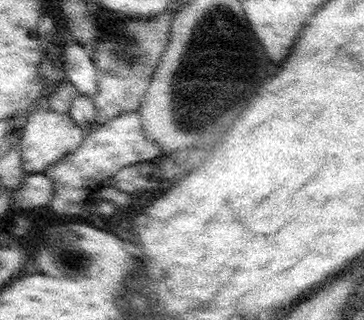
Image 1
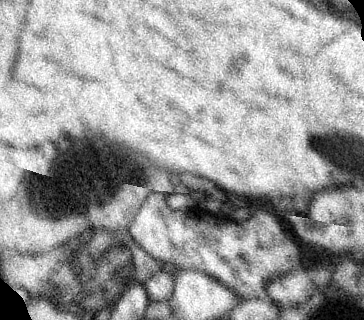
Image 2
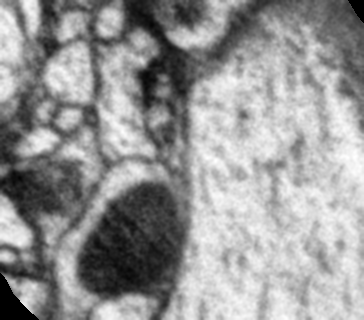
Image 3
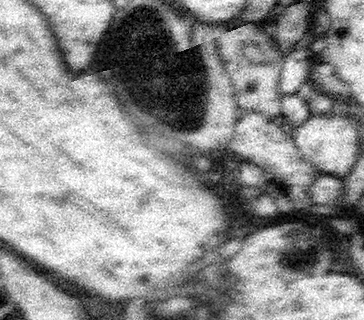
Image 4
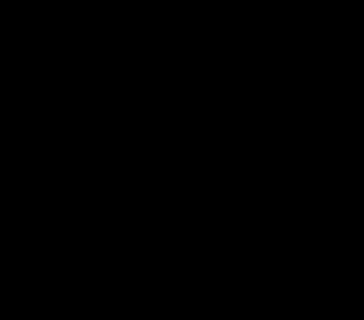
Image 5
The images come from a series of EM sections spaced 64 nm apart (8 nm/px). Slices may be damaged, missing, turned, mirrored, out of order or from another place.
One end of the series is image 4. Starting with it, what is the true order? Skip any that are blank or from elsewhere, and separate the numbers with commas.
4, 1, 3, 2

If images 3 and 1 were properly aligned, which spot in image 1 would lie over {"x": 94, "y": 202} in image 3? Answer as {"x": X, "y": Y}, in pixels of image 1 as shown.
{"x": 160, "y": 70}

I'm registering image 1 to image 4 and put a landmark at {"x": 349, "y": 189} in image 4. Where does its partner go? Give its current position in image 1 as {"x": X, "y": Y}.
{"x": 21, "y": 188}

